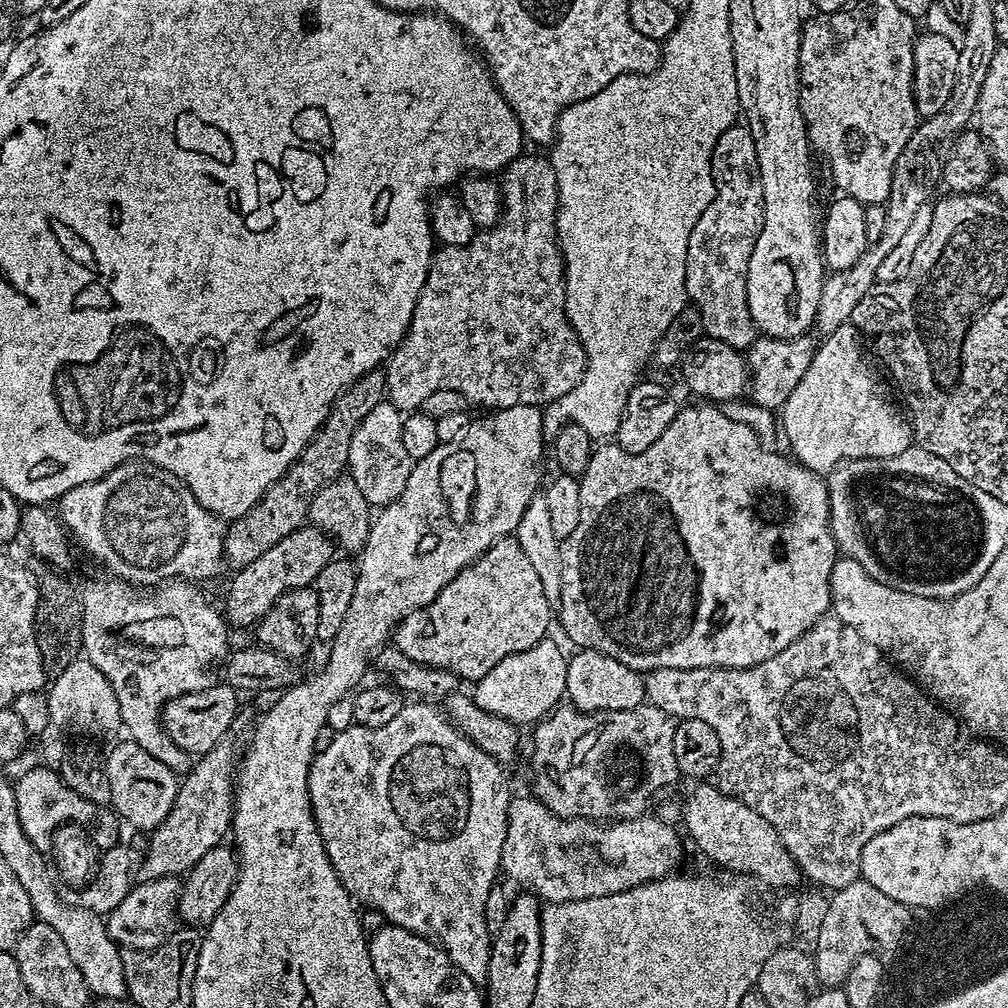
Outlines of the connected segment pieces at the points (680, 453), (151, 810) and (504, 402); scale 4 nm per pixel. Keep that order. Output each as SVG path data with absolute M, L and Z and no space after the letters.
M696 402L693 408L681 407L676 413L674 422L670 422L670 426L666 426L662 438L658 438L658 442L654 442L654 446L650 446L650 450L642 450L642 454L630 454L626 450L622 450L619 444L615 442L604 442L599 446L593 447L592 457L590 458L590 466L586 466L586 470L578 477L580 482L580 497L582 498L582 510L578 514L578 526L574 530L574 534L567 536L560 546L560 557L562 558L562 594L560 595L560 603L558 605L558 624L564 627L564 632L570 639L576 643L577 649L589 648L590 650L598 650L602 654L606 654L610 658L618 658L618 662L622 662L622 666L630 666L630 670L641 674L647 674L658 670L662 667L676 668L753 668L762 662L766 662L766 658L774 658L774 654L778 654L782 650L786 650L786 646L790 646L804 632L809 632L813 626L829 615L832 606L832 595L830 594L830 574L834 570L834 564L838 559L838 549L836 539L832 533L830 526L830 506L828 505L828 486L823 479L820 480L815 471L811 468L805 468L803 464L795 459L783 456L780 452L771 452L766 445L760 441L760 436L748 424L743 424L740 420L735 420L732 416L727 416L724 412L719 412L717 405L712 402Z
M128 738L106 756L106 767L110 778L111 807L125 825L133 824L136 828L151 830L159 826L166 814L170 814L170 806L174 806L178 787L177 773L170 771L158 758L146 754L142 746Z
M521 154L511 160L498 180L500 193L504 196L504 208L500 212L500 220L492 228L477 231L475 238L466 246L437 247L432 254L430 270L426 274L426 282L422 286L422 294L414 306L412 321L404 340L386 361L386 400L402 414L415 412L420 409L422 402L434 390L458 390L468 399L469 405L481 404L484 410L509 408L510 406L545 406L555 405L578 382L584 373L588 359L584 353L578 334L572 329L572 324L566 318L564 309L564 256L560 253L560 241L556 238L556 209L558 202L558 182L552 169L551 159L540 156Z

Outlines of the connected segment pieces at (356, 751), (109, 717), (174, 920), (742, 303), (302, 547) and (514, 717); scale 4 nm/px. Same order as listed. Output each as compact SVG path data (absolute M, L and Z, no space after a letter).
M405 703L395 718L386 722L386 726L367 728L355 723L351 728L337 732L331 745L313 759L312 769L308 772L308 801L312 803L311 814L316 819L320 837L326 846L326 854L353 901L361 905L368 904L364 906L379 912L389 925L405 928L435 941L450 958L450 962L454 962L454 966L458 966L458 970L466 974L466 978L470 978L478 986L484 986L488 983L490 950L494 936L487 932L483 910L486 907L486 896L497 883L496 872L498 876L502 868L510 791L508 792L508 784L504 781L505 769L502 765L490 754L483 752L477 744L467 740L439 707L431 708L428 704L431 703Z
M79 658L54 676L47 689L50 702L50 718L58 729L65 728L68 732L77 732L80 738L96 738L92 736L108 736L111 732L120 732L120 711L118 698L114 698L114 686L86 658Z
M175 876L137 883L130 894L126 894L126 898L122 898L122 902L118 902L118 906L107 913L108 933L114 943L119 944L121 949L150 950L169 940L178 927L180 886L181 881Z
M730 127L724 131L722 138L718 138L712 151L712 187L714 195L710 206L706 206L702 218L698 218L690 234L690 246L686 254L686 290L691 307L702 314L704 335L718 342L726 342L726 346L746 350L758 339L758 329L746 298L746 278L750 254L754 254L754 242L758 242L764 217L758 154L754 150L754 138L748 133L747 127Z
M305 526L286 534L282 542L270 546L262 558L254 558L245 568L239 569L228 584L228 597L224 600L223 615L229 625L251 629L278 602L278 598L296 588L315 585L318 574L334 558L334 545L330 537L319 528Z
M552 638L538 641L530 650L522 650L502 658L494 670L475 681L470 695L482 710L517 726L535 725L557 707L566 696L568 656Z

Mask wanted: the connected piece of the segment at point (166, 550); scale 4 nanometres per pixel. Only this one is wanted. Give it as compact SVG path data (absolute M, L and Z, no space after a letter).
M127 460L94 482L66 490L58 501L58 519L65 529L100 564L109 568L113 577L133 586L159 586L173 580L201 582L208 580L224 560L225 521L206 510L194 494L174 474L147 460Z

